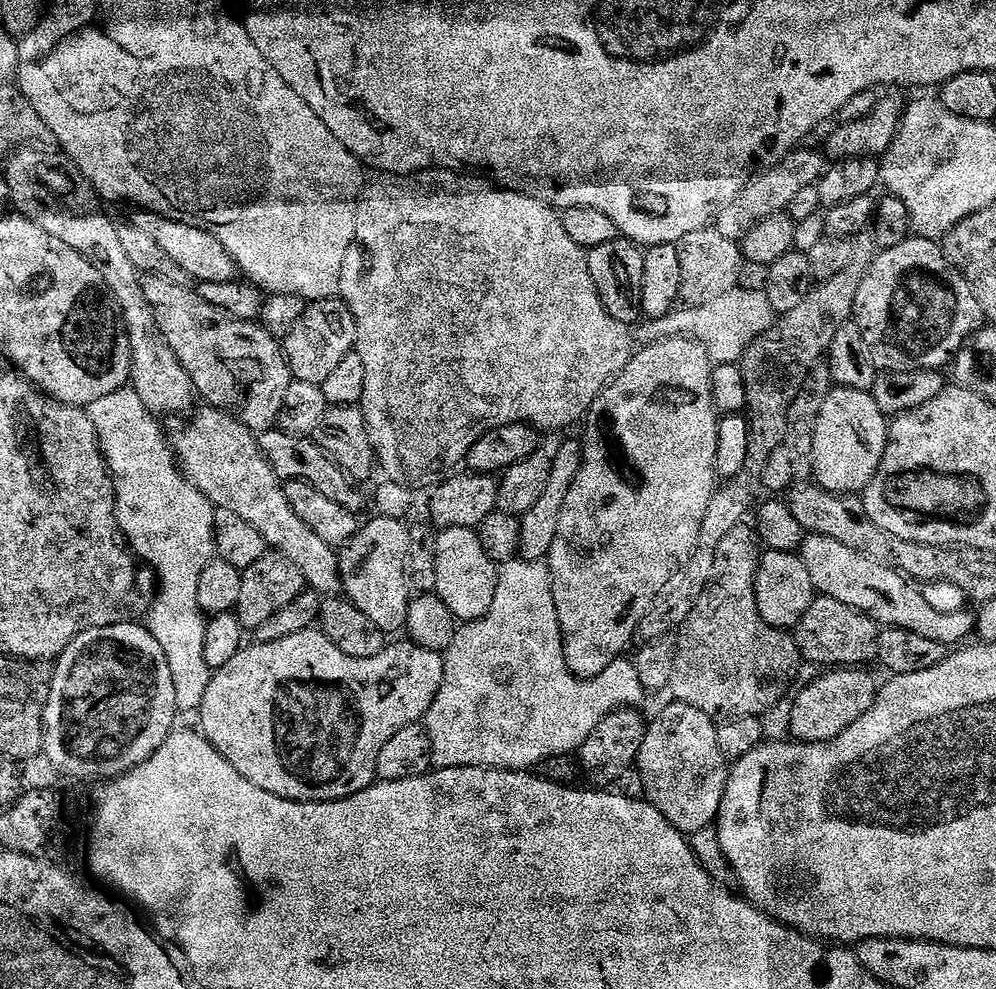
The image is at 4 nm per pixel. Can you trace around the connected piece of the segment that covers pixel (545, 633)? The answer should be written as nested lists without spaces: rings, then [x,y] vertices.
[[[509,560],[507,565],[499,569],[496,578],[496,593],[494,602],[490,610],[481,620],[467,621],[457,631],[454,642],[443,653],[444,658],[444,677],[442,686],[430,706],[427,716],[422,723],[428,729],[430,742],[432,743],[432,762],[436,768],[507,768],[509,770],[532,770],[543,765],[546,758],[554,754],[572,754],[579,749],[584,740],[606,718],[618,708],[635,708],[641,707],[646,690],[638,678],[638,670],[631,659],[621,658],[613,662],[602,675],[597,676],[594,680],[580,680],[566,666],[564,657],[564,639],[560,633],[560,623],[558,622],[558,610],[554,606],[554,594],[547,567],[542,566],[539,560]]]

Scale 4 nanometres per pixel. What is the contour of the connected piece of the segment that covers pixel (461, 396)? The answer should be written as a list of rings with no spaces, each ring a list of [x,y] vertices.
[[[425,168],[422,172],[384,174],[376,179],[380,180],[374,181],[369,188],[367,185],[361,191],[360,199],[356,202],[356,241],[352,243],[350,250],[346,250],[346,262],[342,262],[342,278],[340,279],[338,296],[339,299],[344,301],[344,305],[350,310],[350,314],[354,314],[354,322],[356,323],[356,346],[354,350],[362,358],[362,362],[366,366],[366,390],[362,394],[359,407],[364,410],[364,417],[372,434],[372,445],[376,450],[376,459],[382,472],[384,468],[384,476],[389,481],[401,483],[402,486],[413,490],[419,490],[419,488],[428,490],[445,479],[455,469],[452,467],[459,460],[461,463],[467,457],[470,446],[474,446],[474,442],[478,442],[478,438],[482,438],[482,434],[486,434],[498,426],[531,424],[533,428],[547,433],[546,431],[556,432],[559,428],[568,428],[571,424],[578,423],[579,420],[581,423],[588,413],[591,412],[592,403],[600,397],[601,390],[632,361],[634,355],[632,340],[634,344],[634,336],[633,333],[632,336],[628,333],[631,332],[629,325],[618,322],[614,318],[610,318],[610,314],[606,314],[606,306],[602,306],[602,298],[598,298],[598,290],[594,286],[594,278],[590,278],[587,251],[582,246],[578,246],[578,242],[572,241],[570,234],[566,234],[566,226],[562,226],[560,221],[561,213],[553,208],[551,204],[542,202],[538,198],[527,196],[521,192],[512,192],[508,188],[497,186],[491,179],[481,178],[476,174],[465,174],[463,171],[451,168]]]

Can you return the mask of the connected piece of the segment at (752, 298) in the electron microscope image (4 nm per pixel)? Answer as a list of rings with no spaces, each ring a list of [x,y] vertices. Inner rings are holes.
[[[737,286],[722,298],[714,298],[714,302],[706,302],[695,306],[680,306],[670,314],[657,320],[645,319],[639,325],[638,340],[641,345],[653,344],[664,340],[667,336],[689,336],[706,350],[713,365],[739,364],[744,351],[766,330],[770,330],[778,319],[774,306],[770,306],[770,298],[759,287],[744,288]]]

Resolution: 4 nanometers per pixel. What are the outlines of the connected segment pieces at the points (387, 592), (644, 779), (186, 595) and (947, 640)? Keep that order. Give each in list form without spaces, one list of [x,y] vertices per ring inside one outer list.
[[[381,514],[376,518],[365,523],[356,537],[339,549],[342,592],[385,634],[403,633],[408,627],[408,603],[414,595],[408,587],[410,528],[403,520]]]
[[[668,702],[649,723],[642,750],[638,750],[635,771],[640,772],[643,799],[653,804],[679,832],[692,837],[698,830],[713,827],[721,819],[730,762],[718,750],[717,721],[702,710],[679,702]]]
[[[130,386],[119,388],[114,394],[110,394],[106,398],[102,398],[98,402],[90,405],[90,415],[94,422],[94,430],[98,434],[98,442],[100,449],[104,452],[104,457],[108,463],[108,469],[112,472],[112,479],[116,482],[116,513],[118,514],[118,522],[120,529],[124,532],[124,536],[128,539],[128,547],[141,561],[144,560],[149,569],[154,570],[155,579],[158,581],[158,591],[155,593],[154,599],[151,601],[150,607],[147,609],[146,627],[149,632],[154,634],[154,638],[158,638],[158,646],[162,646],[162,650],[166,650],[166,662],[170,662],[170,674],[174,674],[174,698],[176,699],[176,707],[181,713],[195,713],[202,706],[202,698],[206,698],[206,686],[210,686],[212,681],[213,669],[208,668],[206,662],[206,654],[204,647],[206,646],[206,617],[198,602],[198,578],[202,578],[202,570],[206,570],[206,566],[214,558],[216,550],[216,513],[214,506],[207,498],[205,498],[198,489],[192,485],[192,481],[184,475],[171,447],[166,439],[166,432],[159,428],[157,417],[152,415],[150,410],[146,410],[146,406],[142,406],[142,398],[138,398],[138,394]]]
[[[805,535],[804,543],[798,549],[798,555],[806,566],[806,574],[810,574],[813,589],[819,595],[838,598],[838,602],[866,613],[871,620],[881,626],[905,628],[914,634],[922,634],[922,638],[942,642],[945,646],[963,645],[967,641],[964,639],[975,633],[976,618],[971,611],[943,612],[942,609],[935,608],[916,589],[919,587],[909,577],[878,562],[868,560],[862,554],[850,550],[850,546],[834,542],[834,538]]]

